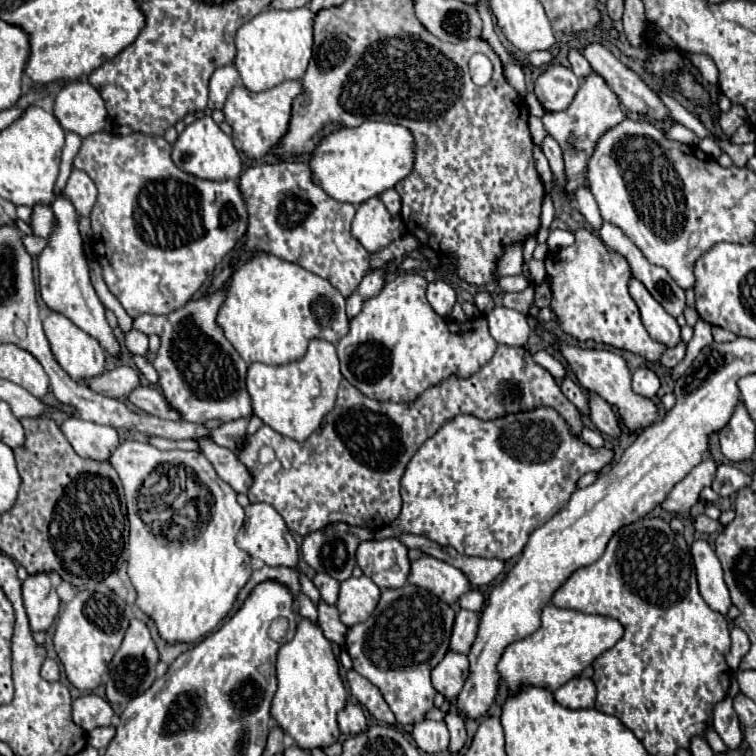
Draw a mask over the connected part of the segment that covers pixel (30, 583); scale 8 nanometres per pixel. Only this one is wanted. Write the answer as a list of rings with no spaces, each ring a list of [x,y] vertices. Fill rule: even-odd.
[[[57,572],[31,574],[23,582],[23,602],[33,632],[47,630],[53,624],[59,612],[59,596],[55,592],[59,582],[61,576]]]

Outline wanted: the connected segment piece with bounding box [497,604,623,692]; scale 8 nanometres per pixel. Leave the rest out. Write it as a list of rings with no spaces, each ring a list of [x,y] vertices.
[[[547,604],[541,612],[541,628],[531,636],[509,644],[497,664],[497,670],[509,684],[511,692],[515,692],[521,684],[533,684],[555,692],[559,686],[579,676],[587,666],[593,664],[595,658],[613,648],[621,638],[623,626],[615,618]]]

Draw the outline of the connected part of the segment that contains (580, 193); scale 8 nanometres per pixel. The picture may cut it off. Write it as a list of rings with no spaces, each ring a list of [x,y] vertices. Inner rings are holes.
[[[579,186],[577,192],[575,192],[575,200],[577,200],[577,206],[579,206],[579,212],[587,218],[587,222],[593,226],[593,228],[599,228],[603,218],[599,214],[599,208],[597,208],[597,202],[589,190],[589,186]]]

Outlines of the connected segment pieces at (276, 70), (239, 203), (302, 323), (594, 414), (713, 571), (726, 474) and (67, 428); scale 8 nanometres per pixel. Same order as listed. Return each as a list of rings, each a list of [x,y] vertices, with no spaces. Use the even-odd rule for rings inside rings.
[[[309,8],[297,10],[265,10],[245,22],[237,34],[237,56],[235,66],[243,84],[251,92],[269,90],[285,80],[299,80],[305,74],[307,62],[313,54],[313,18],[315,14]]]
[[[134,132],[129,136],[111,136],[111,134],[91,134],[83,138],[83,146],[75,156],[75,168],[87,172],[97,190],[97,202],[91,212],[91,226],[93,226],[93,250],[97,254],[97,260],[103,268],[103,278],[109,286],[109,292],[121,302],[125,312],[129,316],[139,316],[139,314],[169,314],[179,310],[179,306],[185,306],[203,286],[203,282],[215,272],[215,268],[233,252],[235,244],[243,238],[247,230],[247,208],[243,202],[243,196],[239,192],[239,186],[233,180],[223,180],[223,182],[211,182],[211,180],[197,180],[195,176],[179,170],[173,160],[171,160],[171,144],[163,136],[145,136],[143,133]]]
[[[273,254],[255,256],[231,276],[217,324],[247,364],[287,364],[303,358],[311,336],[337,344],[349,330],[345,298],[339,296],[337,288]]]
[[[587,392],[587,400],[589,400],[589,418],[597,426],[597,430],[603,434],[609,434],[609,436],[619,436],[621,426],[617,422],[617,416],[613,414],[611,406],[595,392]]]
[[[701,538],[693,542],[691,556],[697,572],[699,594],[715,612],[721,612],[725,616],[731,606],[731,598],[729,598],[729,590],[723,580],[723,568],[715,550],[709,546],[707,540]]]
[[[721,464],[717,467],[716,475],[713,480],[713,490],[721,497],[729,497],[738,492],[741,488],[749,486],[751,476],[739,471],[735,466]]]
[[[77,416],[67,418],[61,424],[61,432],[73,450],[83,458],[107,460],[111,450],[119,446],[119,434],[113,426],[101,426],[95,422],[85,422]]]

